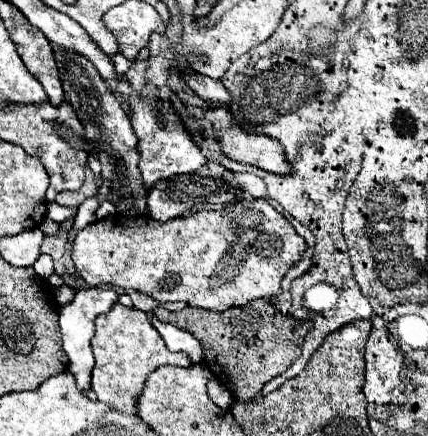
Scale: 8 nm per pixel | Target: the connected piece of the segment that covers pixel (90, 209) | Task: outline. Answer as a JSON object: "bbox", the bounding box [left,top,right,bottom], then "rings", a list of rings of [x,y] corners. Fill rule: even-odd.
{"bbox":[68,197,100,243],"rings":[[[96,197],[86,199],[77,209],[73,226],[68,233],[68,242],[73,243],[79,230],[87,225],[94,223],[96,218],[96,210],[100,205],[100,201]]]}

